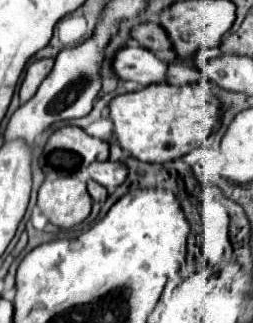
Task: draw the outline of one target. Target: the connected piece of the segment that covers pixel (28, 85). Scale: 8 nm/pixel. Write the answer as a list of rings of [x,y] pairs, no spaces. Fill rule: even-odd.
[[[41,59],[41,61],[35,61],[35,63],[31,63],[31,65],[27,67],[25,79],[23,79],[21,89],[19,89],[21,103],[29,101],[29,99],[37,93],[41,81],[51,73],[51,69],[53,69],[53,59]]]

